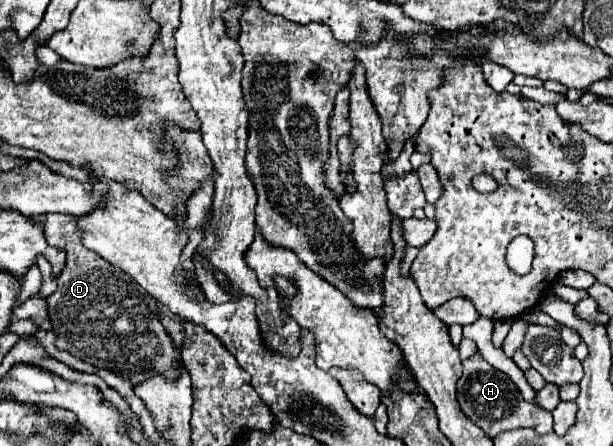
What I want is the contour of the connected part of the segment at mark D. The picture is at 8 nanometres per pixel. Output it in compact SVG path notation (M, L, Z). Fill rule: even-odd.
M48 213L36 219L44 223L44 235L50 246L62 248L68 255L68 263L58 275L58 289L46 299L56 347L94 367L130 379L134 387L154 375L176 381L182 357L160 321L158 301L146 291L140 291L124 271L104 263L104 259L80 243L74 215Z

